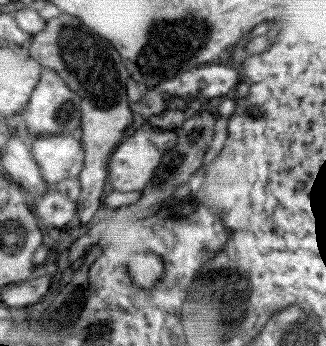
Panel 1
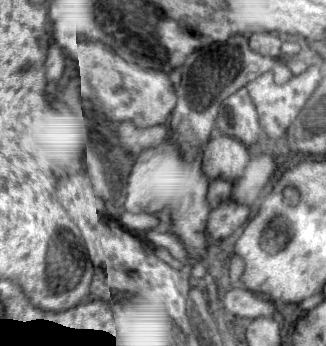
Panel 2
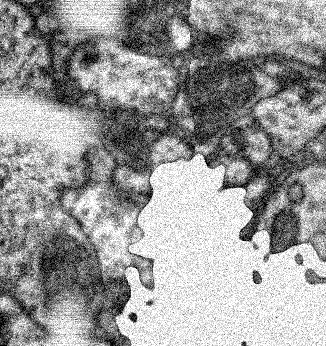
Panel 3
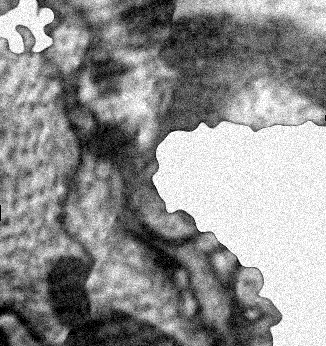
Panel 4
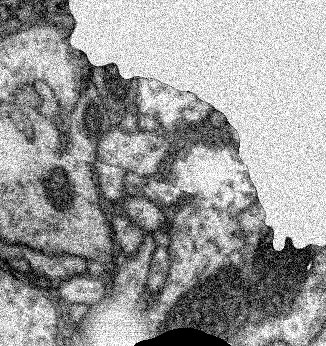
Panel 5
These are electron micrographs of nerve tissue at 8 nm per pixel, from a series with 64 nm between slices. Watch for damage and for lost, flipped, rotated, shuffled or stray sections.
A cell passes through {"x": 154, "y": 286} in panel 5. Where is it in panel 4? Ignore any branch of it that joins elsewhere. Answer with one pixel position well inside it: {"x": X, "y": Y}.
{"x": 187, "y": 308}

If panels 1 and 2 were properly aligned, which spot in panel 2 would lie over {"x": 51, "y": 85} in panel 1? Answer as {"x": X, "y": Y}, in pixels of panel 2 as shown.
{"x": 243, "y": 95}

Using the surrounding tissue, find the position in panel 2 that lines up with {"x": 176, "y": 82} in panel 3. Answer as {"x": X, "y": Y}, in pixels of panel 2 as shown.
{"x": 174, "y": 91}

